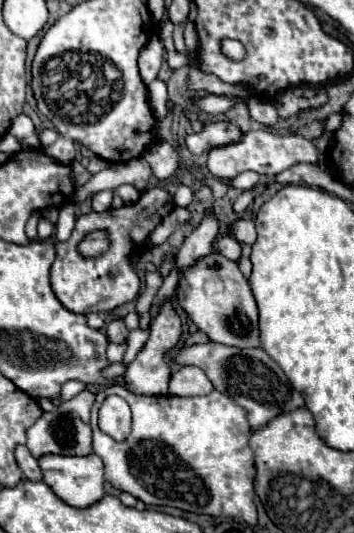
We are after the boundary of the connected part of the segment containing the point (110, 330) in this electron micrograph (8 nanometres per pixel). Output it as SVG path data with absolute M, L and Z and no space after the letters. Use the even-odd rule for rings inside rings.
M111 321L107 325L107 337L109 337L111 343L127 343L129 331L127 331L123 321Z

